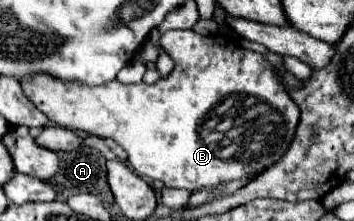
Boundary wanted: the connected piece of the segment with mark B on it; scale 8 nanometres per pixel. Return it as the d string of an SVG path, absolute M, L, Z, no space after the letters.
M175 29L175 31L165 31L161 35L161 45L165 47L165 51L171 53L171 59L175 63L173 71L159 79L157 83L153 85L147 85L147 83L135 83L135 85L123 85L119 83L117 79L101 85L101 87L87 87L87 85L81 85L81 83L67 83L67 81L59 81L51 75L35 75L35 77L29 77L25 79L21 85L23 85L23 91L25 95L37 105L37 109L41 109L55 125L59 127L73 127L73 129L79 129L79 131L85 131L85 133L91 133L91 135L99 135L103 139L111 137L115 143L119 143L127 155L129 155L129 163L131 167L135 169L137 175L141 177L149 177L149 179L159 179L165 183L165 187L175 187L175 189L187 189L187 191L199 191L199 189L211 189L211 187L217 187L217 185L225 185L229 181L237 181L237 179L245 179L245 177L257 177L259 173L263 173L265 169L277 165L277 161L283 157L283 129L295 129L297 127L297 121L299 121L299 109L295 105L295 101L289 97L289 93L285 91L285 87L279 83L279 79L275 77L275 71L273 67L263 59L263 55L255 53L255 51L247 51L243 47L239 47L237 43L229 41L227 37L217 37L217 35L199 35L191 29Z

